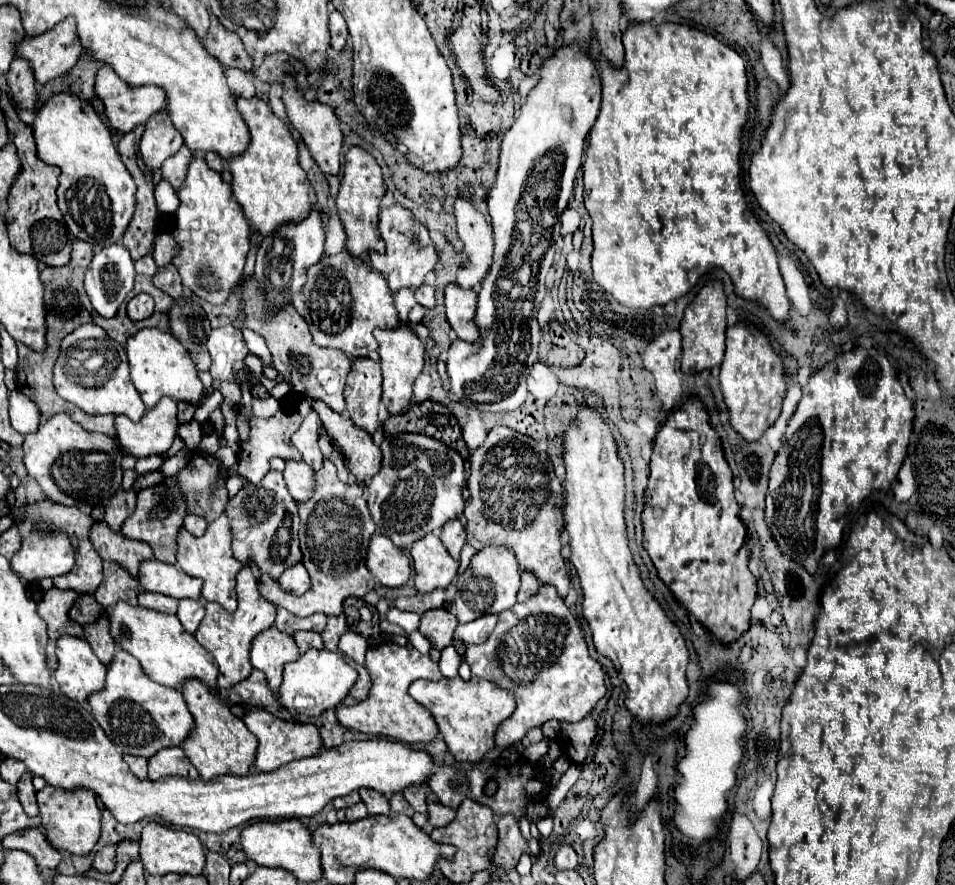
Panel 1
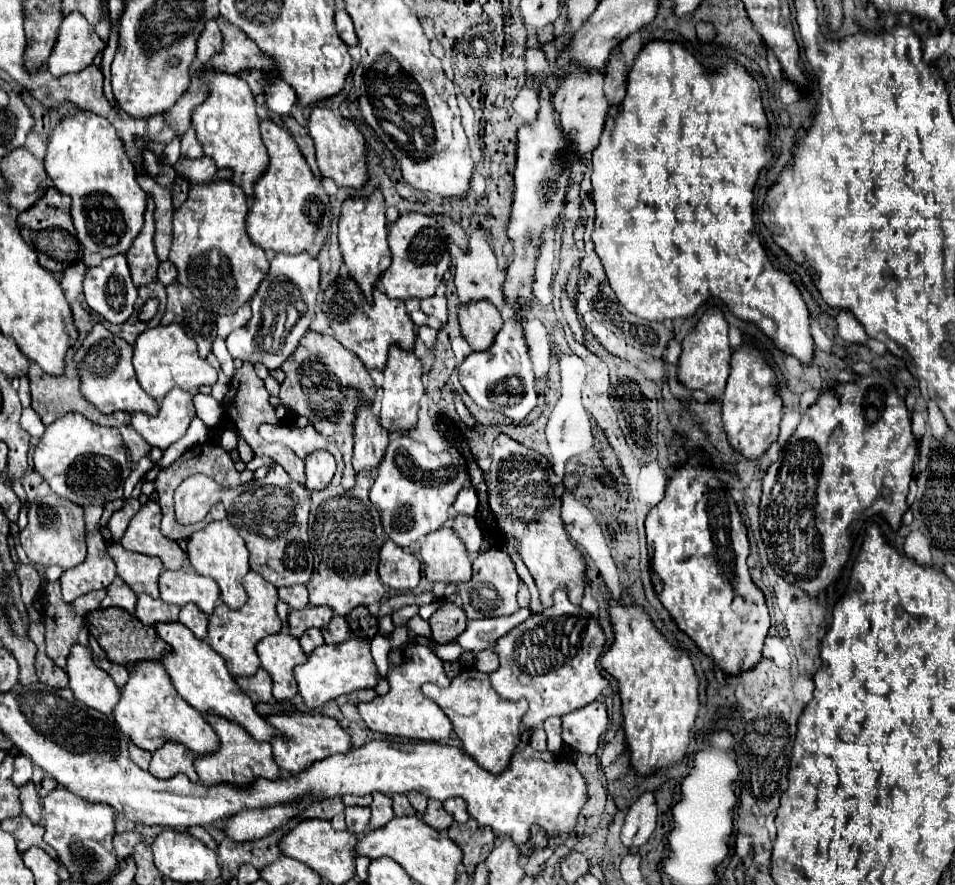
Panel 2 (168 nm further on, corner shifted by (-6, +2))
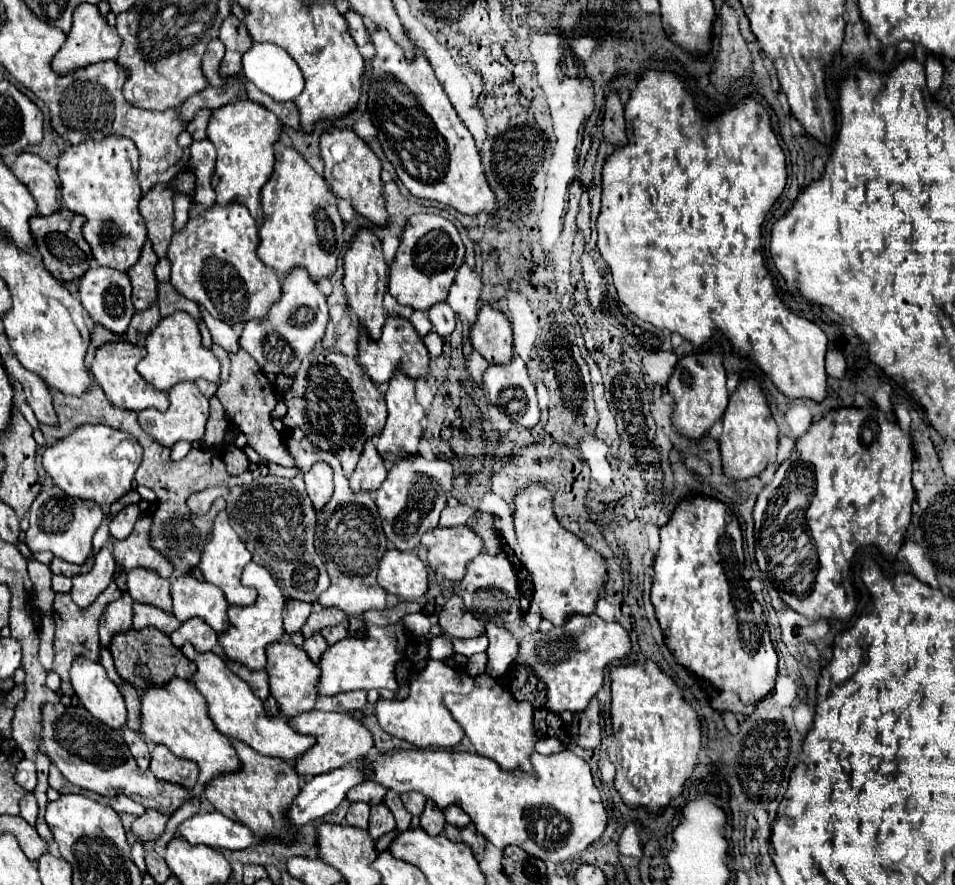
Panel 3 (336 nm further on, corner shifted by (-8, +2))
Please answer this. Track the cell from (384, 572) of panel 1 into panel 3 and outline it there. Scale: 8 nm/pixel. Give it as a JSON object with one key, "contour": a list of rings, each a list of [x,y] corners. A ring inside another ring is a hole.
{"contour":[[[388,550],[378,566],[378,584],[400,600],[418,600],[428,590],[428,572],[416,554]]]}

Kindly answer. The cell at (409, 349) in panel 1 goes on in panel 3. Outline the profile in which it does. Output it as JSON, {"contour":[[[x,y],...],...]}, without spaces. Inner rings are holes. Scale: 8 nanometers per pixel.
{"contour":[[[396,372],[392,376],[392,380],[388,382],[388,392],[386,392],[384,398],[386,398],[386,404],[388,404],[388,420],[386,420],[386,426],[384,426],[382,434],[378,436],[378,446],[376,448],[378,448],[378,454],[384,458],[384,462],[392,464],[392,462],[398,462],[400,458],[408,458],[408,456],[418,454],[418,442],[424,434],[424,428],[422,428],[424,410],[416,402],[414,380],[404,378],[402,372]]]}

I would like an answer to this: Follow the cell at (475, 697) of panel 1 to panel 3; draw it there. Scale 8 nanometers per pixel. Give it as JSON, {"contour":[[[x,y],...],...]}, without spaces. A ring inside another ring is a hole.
{"contour":[[[488,674],[476,678],[476,688],[470,694],[446,694],[444,704],[454,716],[454,720],[464,728],[466,736],[472,740],[476,752],[494,760],[504,770],[520,768],[524,772],[534,772],[530,756],[536,744],[534,732],[534,708],[530,702],[516,702],[498,680]]]}

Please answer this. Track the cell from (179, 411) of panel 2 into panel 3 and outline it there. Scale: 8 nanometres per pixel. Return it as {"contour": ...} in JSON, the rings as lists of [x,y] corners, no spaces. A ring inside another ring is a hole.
{"contour":[[[178,382],[176,386],[172,386],[172,390],[168,392],[170,398],[170,406],[166,412],[158,412],[158,410],[142,410],[138,414],[138,422],[140,426],[152,434],[162,446],[174,446],[178,440],[200,440],[204,438],[204,426],[210,418],[208,414],[208,398],[198,390],[198,386],[194,382]]]}

